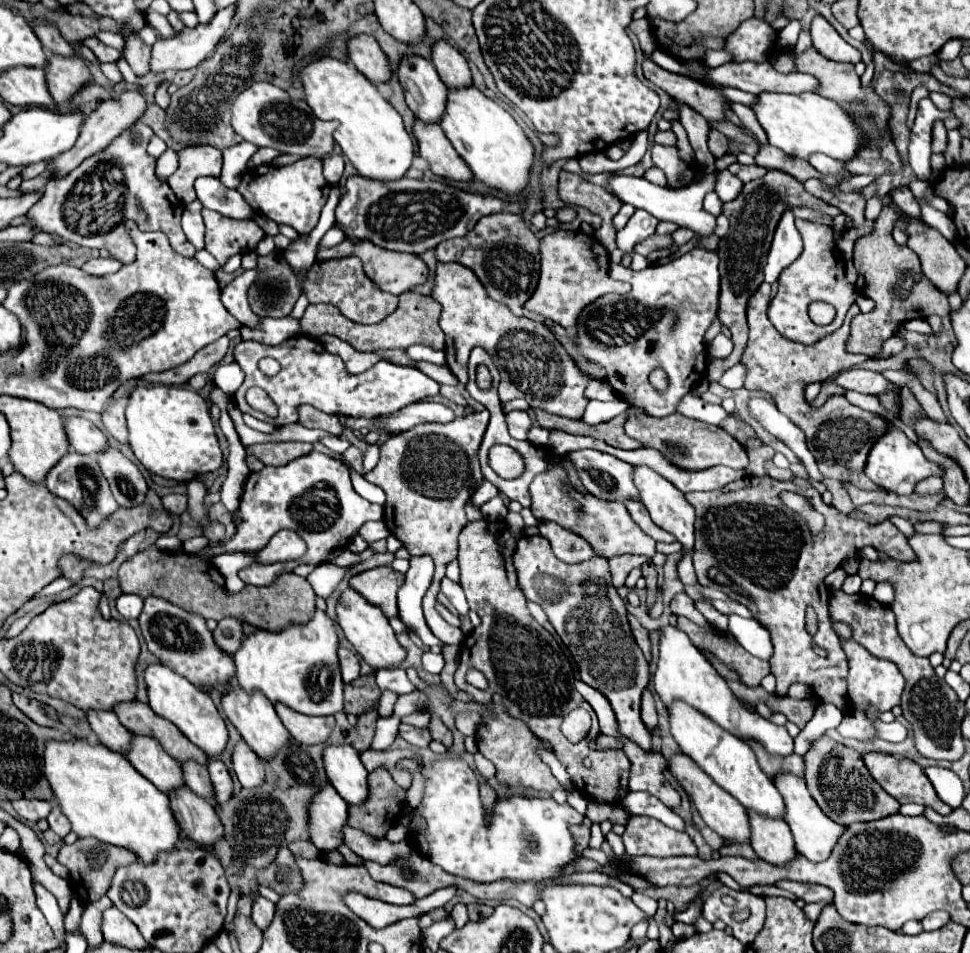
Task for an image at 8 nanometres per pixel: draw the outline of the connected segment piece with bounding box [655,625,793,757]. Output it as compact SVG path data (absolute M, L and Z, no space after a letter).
M663 625L657 631L659 631L659 659L655 671L655 691L665 705L671 705L671 701L681 699L691 707L695 707L697 711L711 717L717 725L731 731L733 735L741 739L757 739L771 755L787 757L793 753L793 737L787 733L787 729L773 725L759 713L745 709L737 701L733 691L727 687L725 679L715 671L715 667L705 659L705 655L691 643L691 639L683 631L679 631L673 625Z

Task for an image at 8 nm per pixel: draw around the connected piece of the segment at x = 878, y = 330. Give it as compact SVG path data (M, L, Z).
M889 203L881 209L881 215L875 219L875 231L869 237L861 237L855 243L853 263L857 269L857 291L875 301L875 309L865 317L865 321L851 321L851 333L847 339L849 353L867 353L875 355L885 339L893 337L897 327L911 319L925 319L929 315L945 317L951 313L947 295L937 291L937 287L923 275L919 257L907 247L897 245L891 237L893 225L899 221L897 209Z

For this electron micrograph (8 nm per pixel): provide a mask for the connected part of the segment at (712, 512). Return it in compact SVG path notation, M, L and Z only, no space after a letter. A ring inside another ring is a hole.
M745 475L739 481L733 481L725 485L723 489L715 491L705 491L705 493L685 493L687 501L695 507L695 549L693 549L693 565L695 565L695 575L701 585L713 587L729 595L733 601L745 605L751 615L767 627L773 643L773 657L769 659L771 663L771 673L777 679L777 695L787 695L787 689L791 683L801 681L807 683L813 689L813 695L821 699L823 703L833 703L839 707L843 713L849 711L849 697L847 697L847 657L841 649L839 637L835 635L829 619L829 599L831 592L823 585L823 579L835 571L841 561L847 555L857 555L861 547L871 545L879 553L887 553L887 557L897 559L897 561L915 561L915 553L907 541L907 537L891 523L883 521L879 525L869 525L867 521L853 519L849 515L839 513L835 507L829 507L821 501L821 495L817 489L811 487L807 479L793 477L791 481L777 481L771 477L753 477ZM791 491L803 495L813 509L817 509L825 517L825 527L813 535L807 521L787 509L781 501L781 493ZM807 609L813 609L817 615L817 625L815 631L811 633L807 629ZM811 645L819 645L827 651L827 657L819 657Z

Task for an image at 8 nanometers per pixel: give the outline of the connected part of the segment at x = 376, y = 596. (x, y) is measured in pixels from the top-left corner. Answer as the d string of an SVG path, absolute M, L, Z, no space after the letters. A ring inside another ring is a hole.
M373 567L351 577L349 585L359 591L369 603L379 605L387 617L397 615L397 589L403 585L405 575L391 567Z

